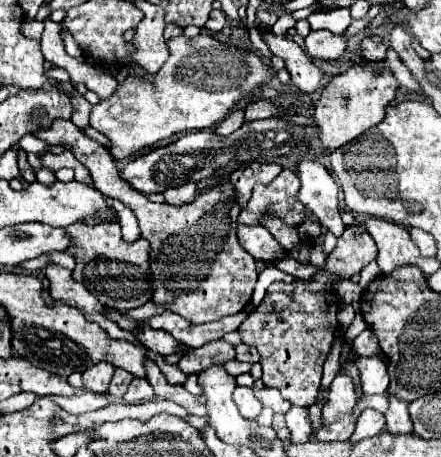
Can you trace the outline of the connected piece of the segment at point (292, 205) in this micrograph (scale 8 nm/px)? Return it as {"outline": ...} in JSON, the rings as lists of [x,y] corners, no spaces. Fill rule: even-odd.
{"outline":[[[284,168],[278,178],[270,186],[256,186],[248,206],[240,212],[240,222],[244,224],[260,224],[260,214],[268,208],[280,216],[286,224],[298,226],[304,222],[304,206],[296,202],[296,190],[300,188],[300,180],[296,172]]]}

